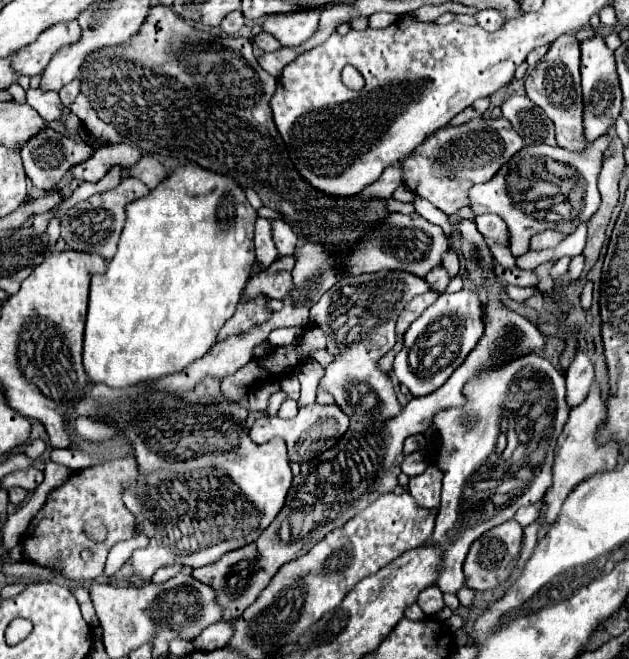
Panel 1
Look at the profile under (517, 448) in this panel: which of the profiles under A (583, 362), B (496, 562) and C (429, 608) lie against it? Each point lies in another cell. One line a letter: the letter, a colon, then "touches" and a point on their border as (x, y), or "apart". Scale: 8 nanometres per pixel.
A: touches (565, 393)
B: touches (474, 541)
C: touches (439, 588)

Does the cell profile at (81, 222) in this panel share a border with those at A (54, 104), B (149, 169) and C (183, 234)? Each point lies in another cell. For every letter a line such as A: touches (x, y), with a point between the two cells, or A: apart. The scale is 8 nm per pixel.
A: apart
B: touches (142, 181)
C: touches (125, 221)

